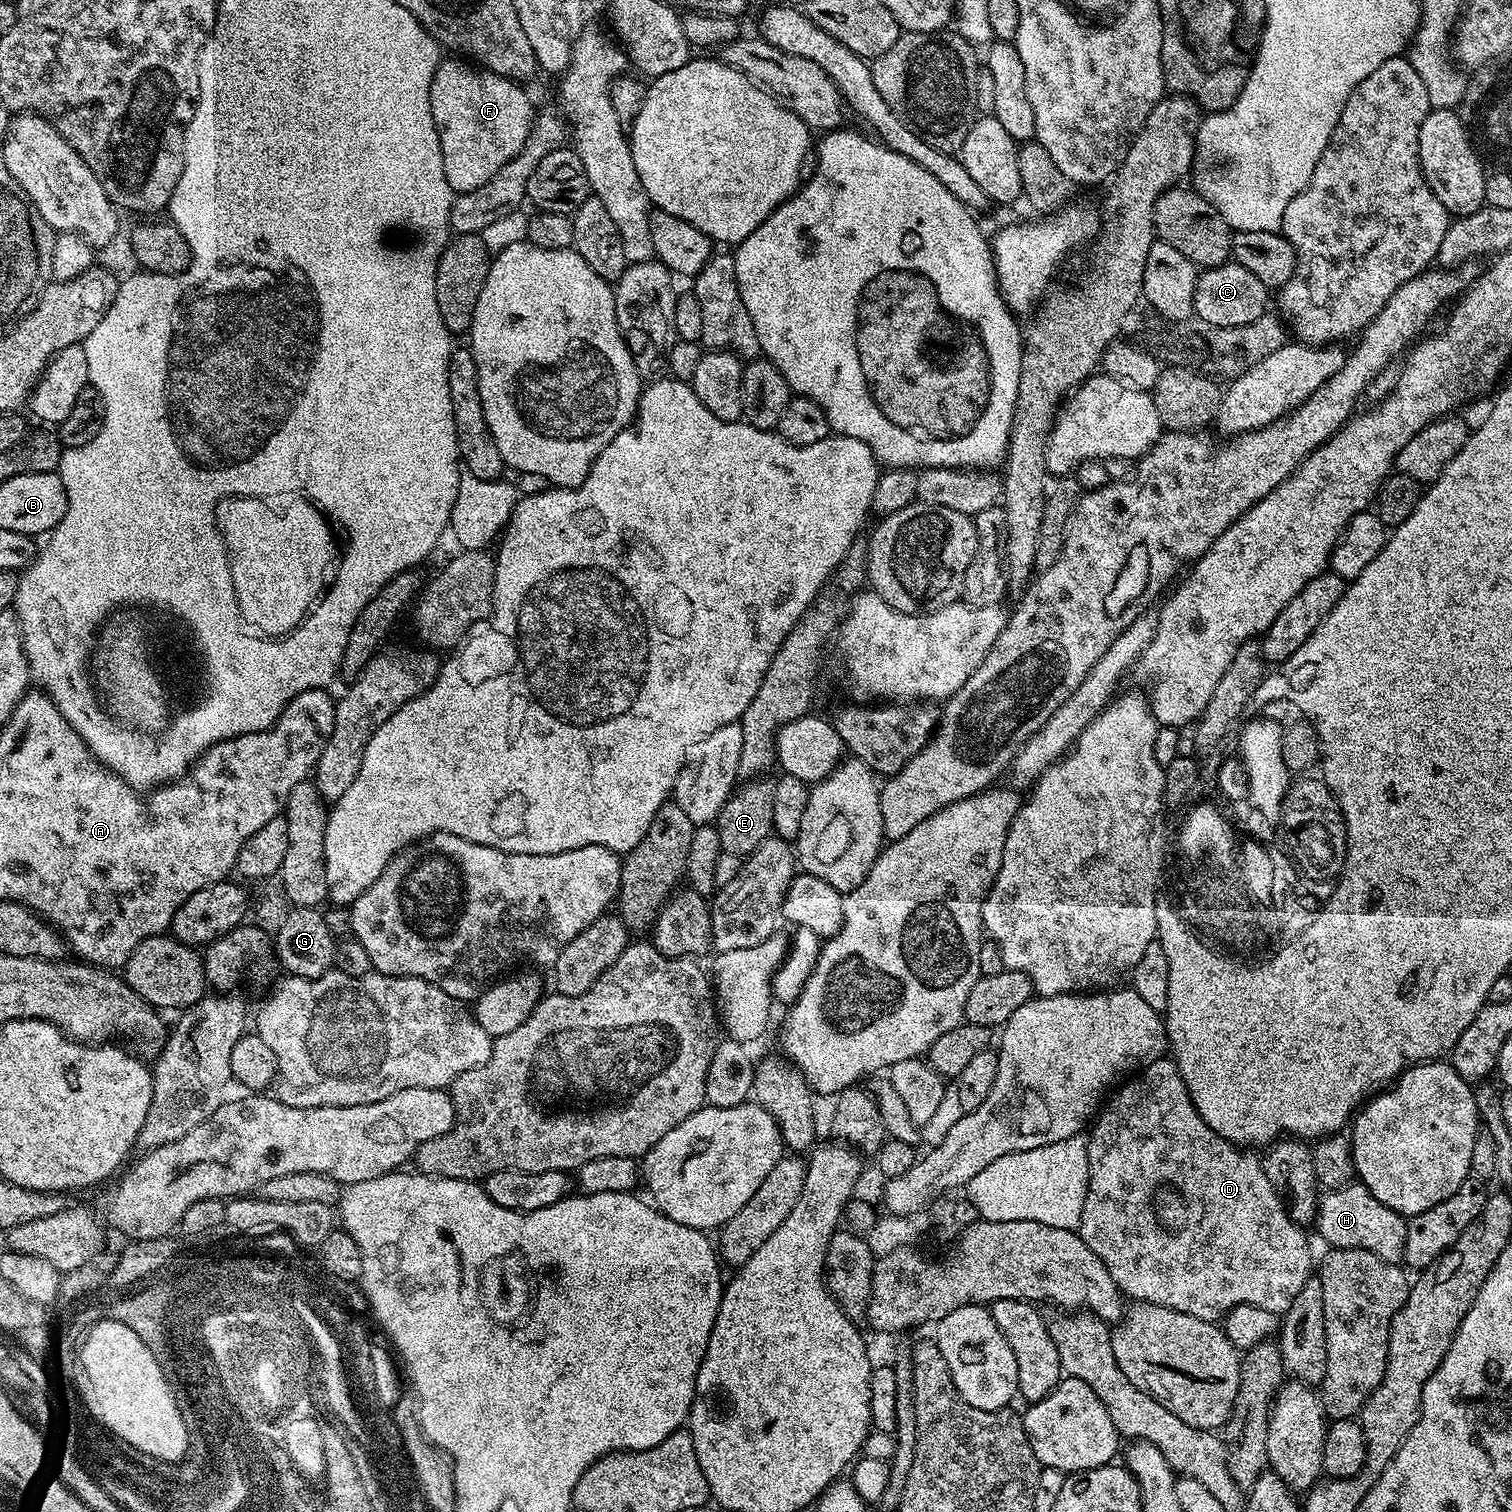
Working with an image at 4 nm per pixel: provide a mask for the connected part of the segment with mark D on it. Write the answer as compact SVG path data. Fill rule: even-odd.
M1161 1058L1152 1064L1143 1065L1139 1074L1133 1075L1124 1083L1119 1085L1120 1093L1103 1105L1102 1111L1091 1125L1092 1132L1090 1128L1088 1136L1088 1193L1078 1229L1086 1246L1090 1246L1090 1250L1094 1250L1098 1258L1102 1258L1102 1266L1110 1270L1110 1278L1114 1278L1121 1293L1136 1302L1166 1306L1170 1310L1178 1310L1182 1314L1190 1314L1194 1318L1213 1322L1219 1321L1239 1304L1262 1306L1262 1310L1270 1310L1277 1314L1290 1310L1290 1302L1298 1298L1298 1290L1302 1290L1304 1283L1310 1279L1311 1272L1308 1271L1312 1268L1312 1252L1308 1249L1307 1238L1304 1237L1305 1229L1289 1218L1281 1193L1277 1192L1270 1178L1266 1178L1261 1157L1251 1156L1248 1153L1251 1151L1231 1144L1226 1138L1214 1134L1214 1130L1210 1130L1210 1126L1202 1122L1190 1098L1188 1087L1182 1082L1182 1074L1175 1060Z

